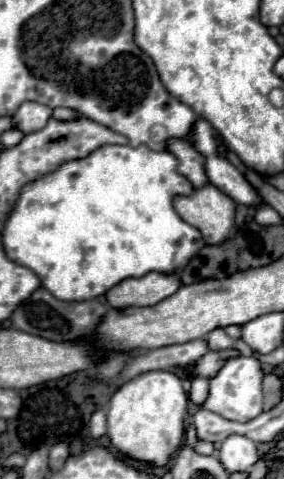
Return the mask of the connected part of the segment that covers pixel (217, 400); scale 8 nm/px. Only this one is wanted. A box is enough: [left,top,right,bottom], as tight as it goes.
[203,357,263,423]

